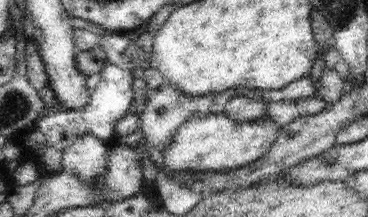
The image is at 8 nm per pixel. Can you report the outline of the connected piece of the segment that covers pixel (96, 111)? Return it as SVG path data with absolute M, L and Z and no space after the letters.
M106 61L100 70L99 82L90 96L88 104L79 111L54 111L50 116L39 118L34 125L38 127L46 140L57 150L68 148L76 138L82 134L91 134L101 140L113 142L117 134L115 124L124 115L128 115L128 108L132 104L132 73L124 70L116 63Z

